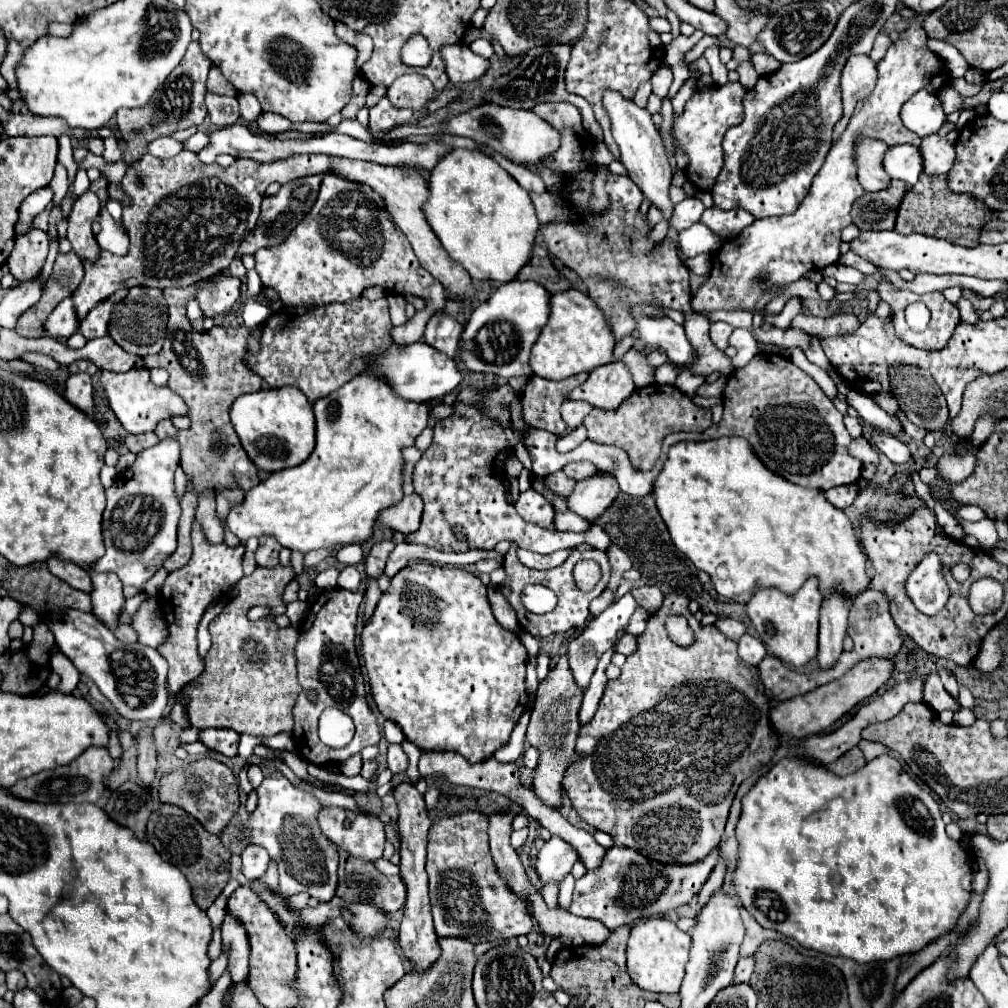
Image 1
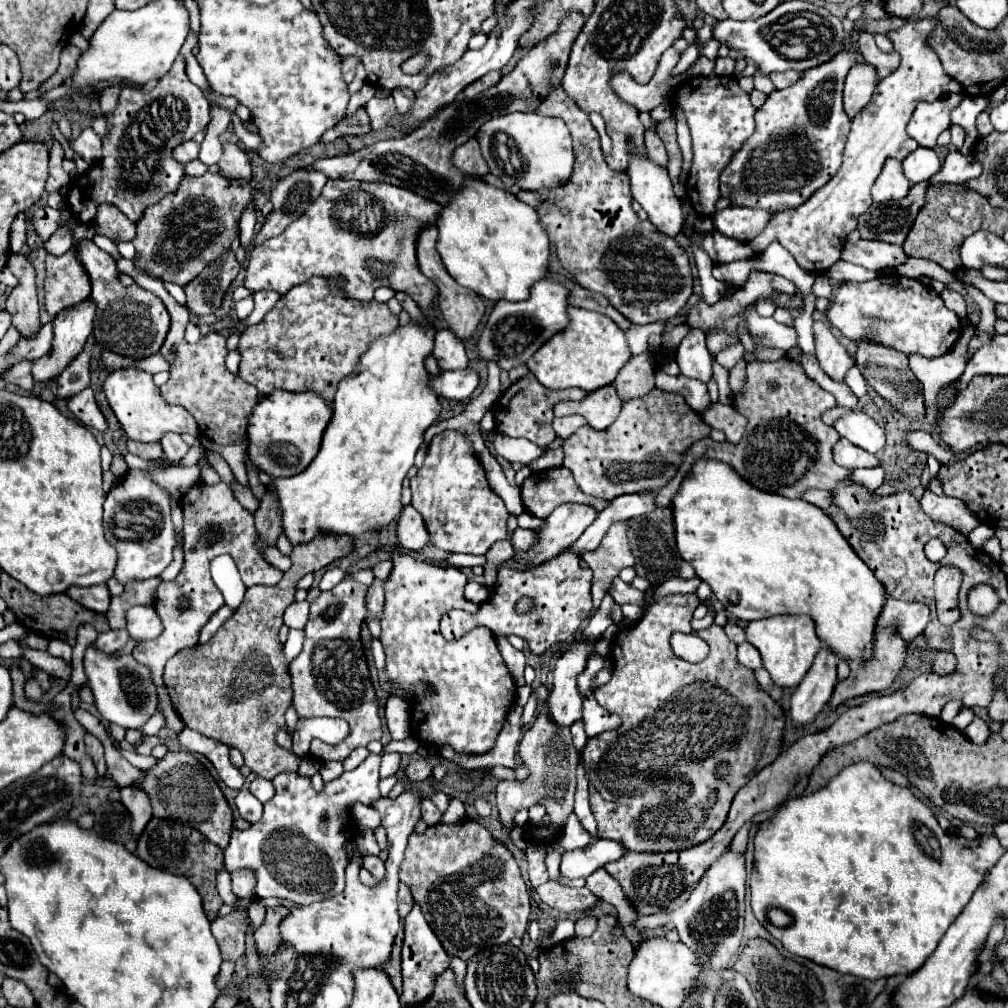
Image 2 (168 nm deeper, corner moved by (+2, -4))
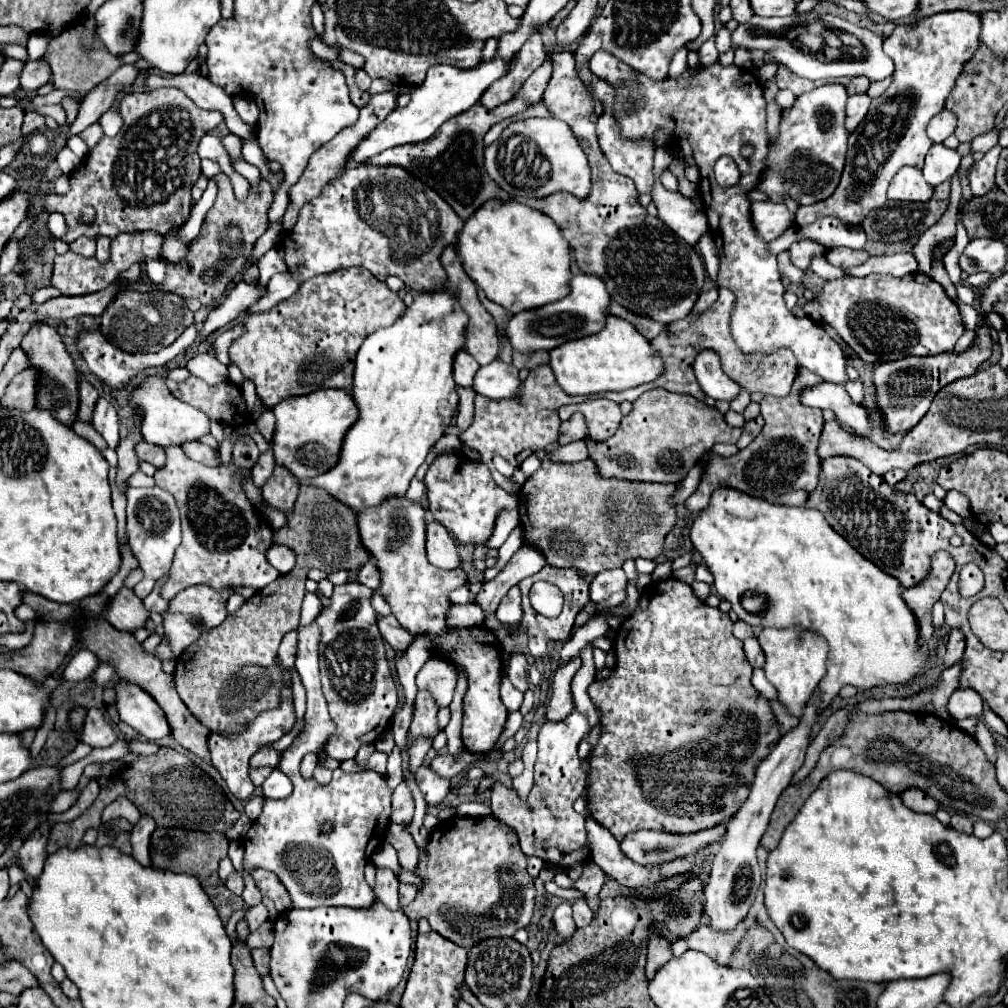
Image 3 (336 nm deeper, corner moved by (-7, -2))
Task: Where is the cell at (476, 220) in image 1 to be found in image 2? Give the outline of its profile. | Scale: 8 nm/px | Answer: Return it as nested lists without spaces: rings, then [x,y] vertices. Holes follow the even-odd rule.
[[[470,181],[454,201],[442,209],[438,217],[438,253],[446,271],[466,289],[472,289],[476,295],[490,301],[524,301],[530,297],[530,287],[534,281],[540,281],[548,273],[548,257],[550,257],[550,241],[540,225],[538,213],[518,201],[514,195],[490,187],[482,181]]]

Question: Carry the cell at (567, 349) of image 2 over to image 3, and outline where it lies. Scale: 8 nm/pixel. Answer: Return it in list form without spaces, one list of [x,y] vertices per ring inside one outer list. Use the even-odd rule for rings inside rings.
[[[613,315],[607,317],[603,331],[597,335],[567,341],[551,349],[549,357],[549,367],[553,369],[559,387],[569,395],[625,391],[641,383],[655,381],[663,371],[661,357],[651,349],[649,341],[631,323]]]

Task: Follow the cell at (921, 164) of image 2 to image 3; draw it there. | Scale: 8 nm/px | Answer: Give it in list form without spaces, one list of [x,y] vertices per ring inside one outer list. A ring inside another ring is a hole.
[[[933,145],[925,157],[925,167],[923,167],[923,177],[929,185],[939,185],[947,181],[959,167],[959,153],[951,151],[943,145]]]

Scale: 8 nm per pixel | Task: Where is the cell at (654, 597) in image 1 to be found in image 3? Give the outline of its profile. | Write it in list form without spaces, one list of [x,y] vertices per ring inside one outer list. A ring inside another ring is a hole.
[[[611,569],[611,571],[603,571],[597,573],[591,581],[591,601],[593,603],[601,603],[607,601],[613,593],[617,591],[625,591],[627,589],[627,577],[623,569]]]

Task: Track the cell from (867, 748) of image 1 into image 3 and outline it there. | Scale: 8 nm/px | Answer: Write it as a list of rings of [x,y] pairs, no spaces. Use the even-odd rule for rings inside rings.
[[[911,787],[911,789],[905,791],[905,793],[901,793],[901,799],[903,799],[903,803],[905,803],[909,809],[919,811],[919,813],[933,813],[933,811],[939,809],[939,803],[937,803],[935,799],[927,797],[923,791],[919,791],[919,789],[915,789],[915,787]]]

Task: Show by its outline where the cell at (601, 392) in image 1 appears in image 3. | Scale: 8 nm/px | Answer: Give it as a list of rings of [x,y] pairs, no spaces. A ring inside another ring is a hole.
[[[593,399],[593,401],[579,403],[579,405],[561,407],[559,417],[565,421],[577,411],[581,411],[585,415],[587,427],[589,427],[589,437],[595,441],[605,441],[611,435],[615,435],[615,431],[623,419],[619,403],[609,401],[609,399]]]

